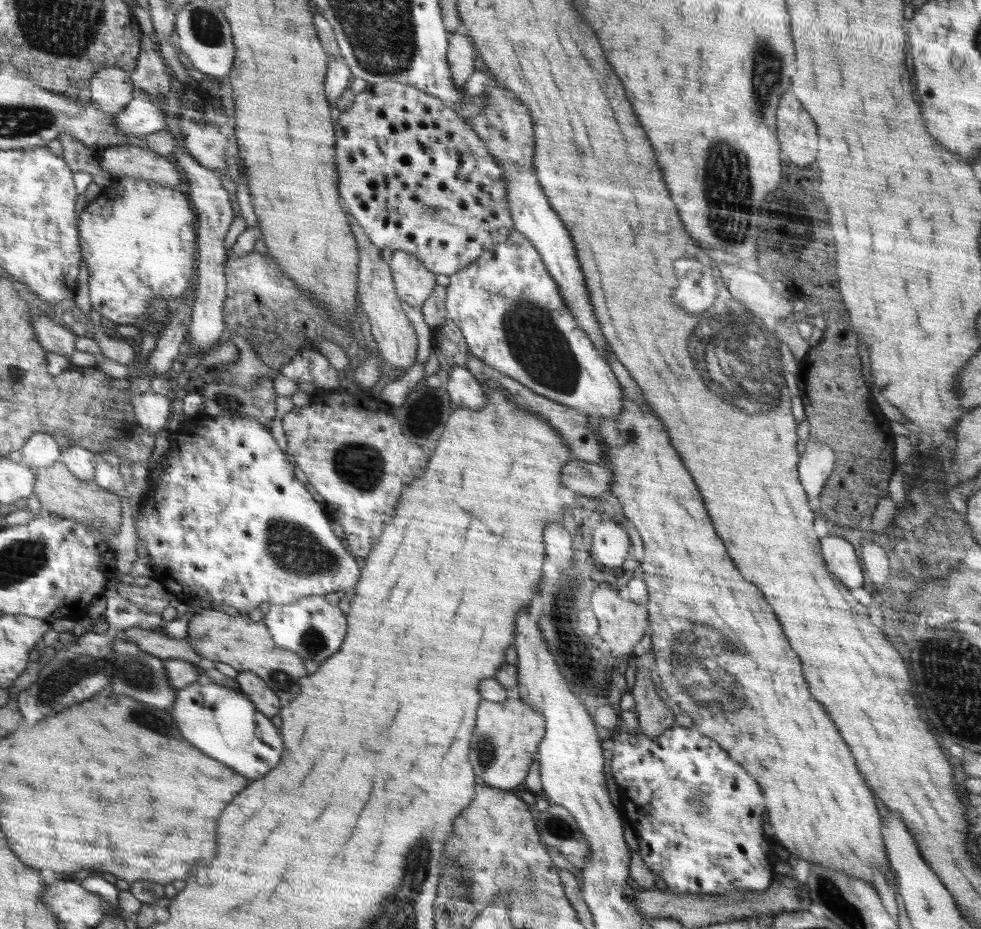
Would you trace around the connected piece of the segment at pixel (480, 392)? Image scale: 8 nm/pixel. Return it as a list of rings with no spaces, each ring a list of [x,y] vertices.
[[[453,366],[448,372],[447,391],[450,400],[459,408],[482,410],[485,405],[485,389],[474,375],[463,366]]]

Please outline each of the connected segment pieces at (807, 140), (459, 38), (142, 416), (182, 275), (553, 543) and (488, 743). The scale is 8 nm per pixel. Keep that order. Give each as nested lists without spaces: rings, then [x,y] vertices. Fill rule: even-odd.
[[[792,92],[780,98],[778,106],[778,140],[782,152],[798,166],[806,166],[816,160],[816,124],[812,116],[802,108]]]
[[[454,31],[450,34],[449,69],[453,81],[462,87],[475,71],[474,60],[478,56],[471,39]]]
[[[143,392],[133,400],[137,422],[146,430],[157,434],[160,428],[168,422],[172,412],[171,401],[173,395],[162,395],[155,392]]]
[[[122,177],[114,181],[114,185],[108,190],[103,190],[94,201],[90,201],[82,211],[80,220],[81,241],[85,253],[82,260],[86,263],[88,269],[88,290],[90,295],[90,304],[94,312],[98,312],[102,318],[112,320],[116,324],[133,324],[142,326],[148,317],[150,303],[158,296],[160,299],[176,301],[182,296],[182,292],[188,288],[192,268],[194,268],[194,254],[196,254],[196,228],[194,228],[196,216],[184,198],[182,192],[178,192],[176,187],[168,187],[166,184],[158,184],[154,181],[142,179],[141,177]]]
[[[550,522],[550,526],[546,526],[546,554],[550,558],[546,558],[546,578],[557,580],[561,572],[564,572],[570,566],[572,560],[572,538],[568,534],[568,530],[558,524],[558,522]]]
[[[522,699],[482,700],[482,706],[478,706],[478,730],[474,730],[474,750],[470,750],[470,762],[478,770],[478,781],[508,792],[517,789],[526,778],[544,736],[544,716]]]

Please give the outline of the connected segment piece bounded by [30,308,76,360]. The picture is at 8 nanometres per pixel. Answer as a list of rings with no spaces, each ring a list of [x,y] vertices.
[[[30,308],[30,312],[33,313],[31,316],[33,318],[33,329],[37,330],[42,346],[45,346],[46,350],[61,354],[70,360],[74,354],[75,346],[73,344],[76,335],[68,331],[67,326],[60,323],[59,320],[42,316],[39,312],[33,311],[32,308]]]

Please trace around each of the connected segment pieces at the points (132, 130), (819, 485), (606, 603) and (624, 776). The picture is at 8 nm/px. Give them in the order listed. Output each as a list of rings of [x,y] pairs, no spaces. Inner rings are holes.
[[[136,89],[133,100],[116,114],[117,130],[129,136],[144,136],[166,128],[165,107],[154,105],[150,94]]]
[[[813,438],[806,440],[806,450],[799,458],[797,471],[808,499],[819,497],[836,462],[836,455],[828,446]]]
[[[603,582],[594,590],[592,606],[594,614],[600,622],[598,634],[604,640],[603,649],[605,653],[615,659],[634,655],[635,647],[640,639],[649,631],[649,612],[646,605],[636,604],[631,601],[624,601],[610,584]]]
[[[621,723],[611,733],[609,739],[614,744],[611,759],[612,776],[623,795],[624,818],[637,834],[639,846],[637,853],[644,861],[644,864],[650,868],[650,872],[652,872],[654,878],[662,878],[666,883],[666,888],[677,894],[681,892],[690,894],[718,894],[732,892],[733,890],[739,890],[740,892],[743,892],[743,890],[762,892],[771,885],[771,881],[775,875],[773,864],[776,856],[770,850],[770,844],[764,839],[765,833],[762,827],[764,824],[762,813],[766,810],[764,797],[754,778],[726,750],[720,748],[720,745],[716,744],[712,738],[698,732],[695,728],[683,728],[676,724],[672,728],[662,732],[658,738],[652,740],[644,734],[642,729],[639,728],[637,733],[631,734],[627,726]]]

